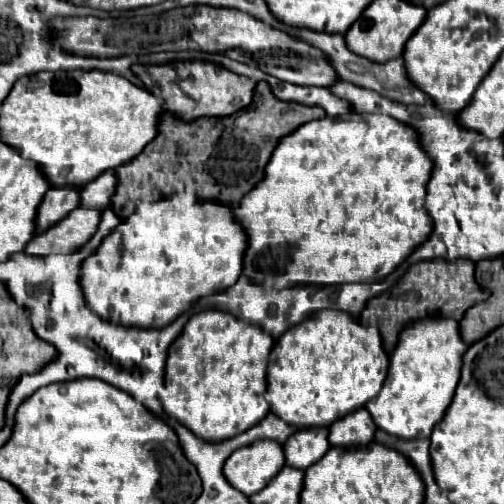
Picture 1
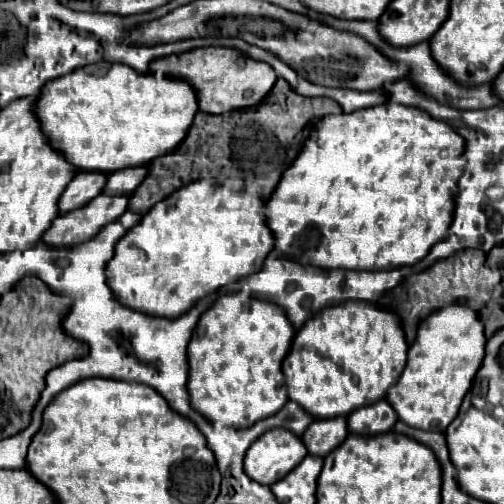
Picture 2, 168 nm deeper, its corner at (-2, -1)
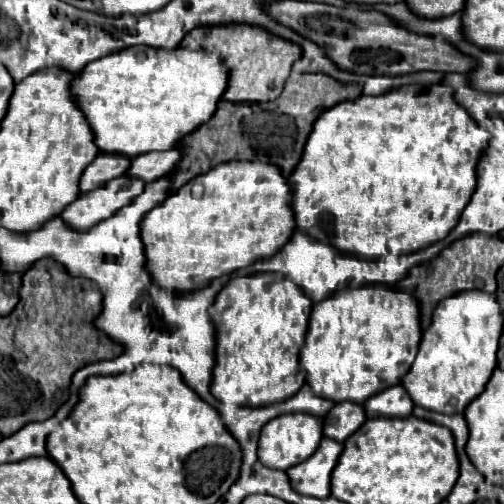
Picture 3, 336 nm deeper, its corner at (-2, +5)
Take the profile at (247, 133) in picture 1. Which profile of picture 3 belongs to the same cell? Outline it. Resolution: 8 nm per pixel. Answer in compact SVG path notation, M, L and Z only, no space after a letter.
M293 71L291 77L287 79L287 85L283 89L283 93L275 99L275 101L267 101L267 103L233 103L233 101L221 101L215 115L203 123L197 131L193 131L191 135L187 135L183 139L183 161L179 163L179 167L171 173L173 179L173 191L177 191L179 187L183 187L187 181L195 179L197 175L203 175L207 171L211 171L213 167L217 167L219 163L227 163L233 159L247 159L247 161L267 161L273 165L279 165L283 175L289 177L295 169L295 165L301 159L303 147L309 139L309 133L313 129L315 119L325 111L331 109L333 105L345 101L345 99L357 99L361 95L361 83L341 83L335 81L329 75L323 73L297 73Z

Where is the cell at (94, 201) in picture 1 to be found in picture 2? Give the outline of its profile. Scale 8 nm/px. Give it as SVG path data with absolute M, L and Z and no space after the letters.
M127 167L115 173L109 173L103 187L103 195L109 195L109 197L131 195L131 191L135 191L135 187L143 181L145 173L147 173L145 167Z

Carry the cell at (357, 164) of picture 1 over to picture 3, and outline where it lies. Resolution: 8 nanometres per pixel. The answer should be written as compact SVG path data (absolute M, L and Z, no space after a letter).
M405 85L405 87L391 89L383 95L361 95L353 101L337 103L335 107L327 109L315 121L311 137L307 139L307 145L305 145L303 157L291 175L291 187L293 187L291 207L295 211L297 227L315 239L329 241L333 247L337 247L343 253L353 253L353 255L365 257L365 259L381 259L391 251L415 253L423 247L429 247L431 243L445 239L449 235L449 231L459 223L459 217L461 217L465 205L469 203L469 199L477 187L477 171L475 169L477 169L477 163L479 163L483 151L487 149L487 143L489 143L489 133L485 129L481 129L477 125L477 121L465 111L465 107L461 107L453 99L453 89L449 85L431 85L431 87Z

